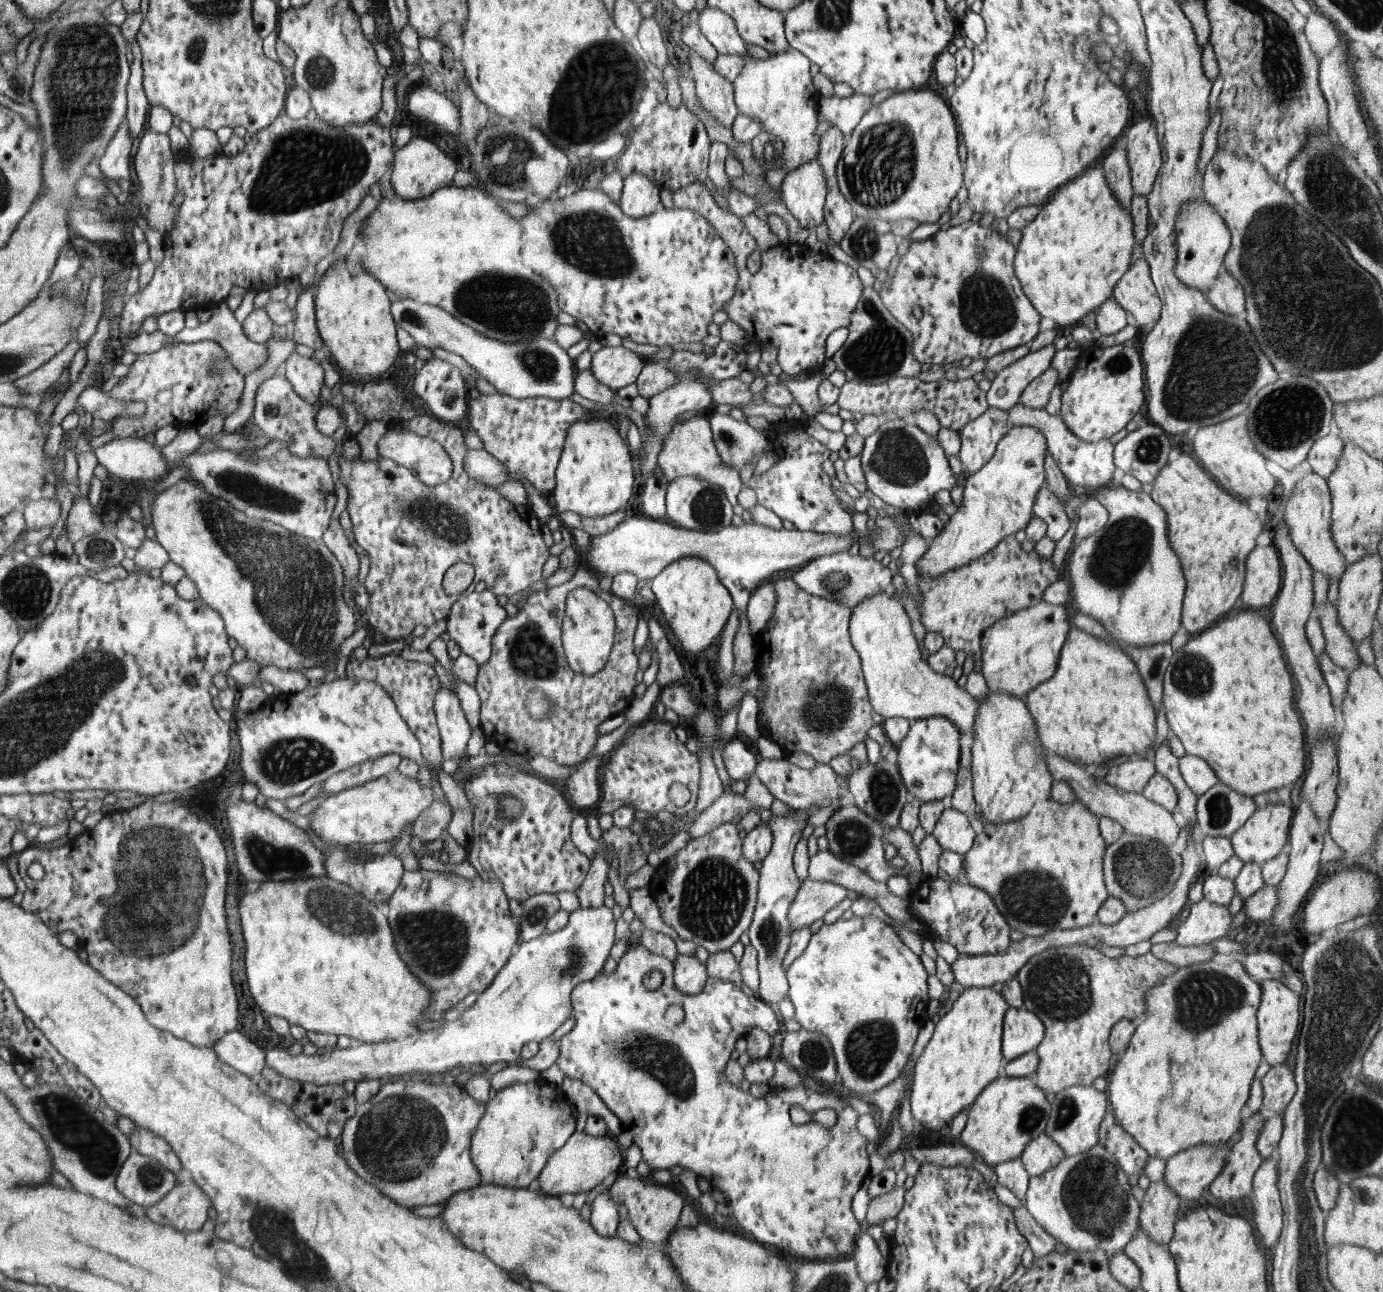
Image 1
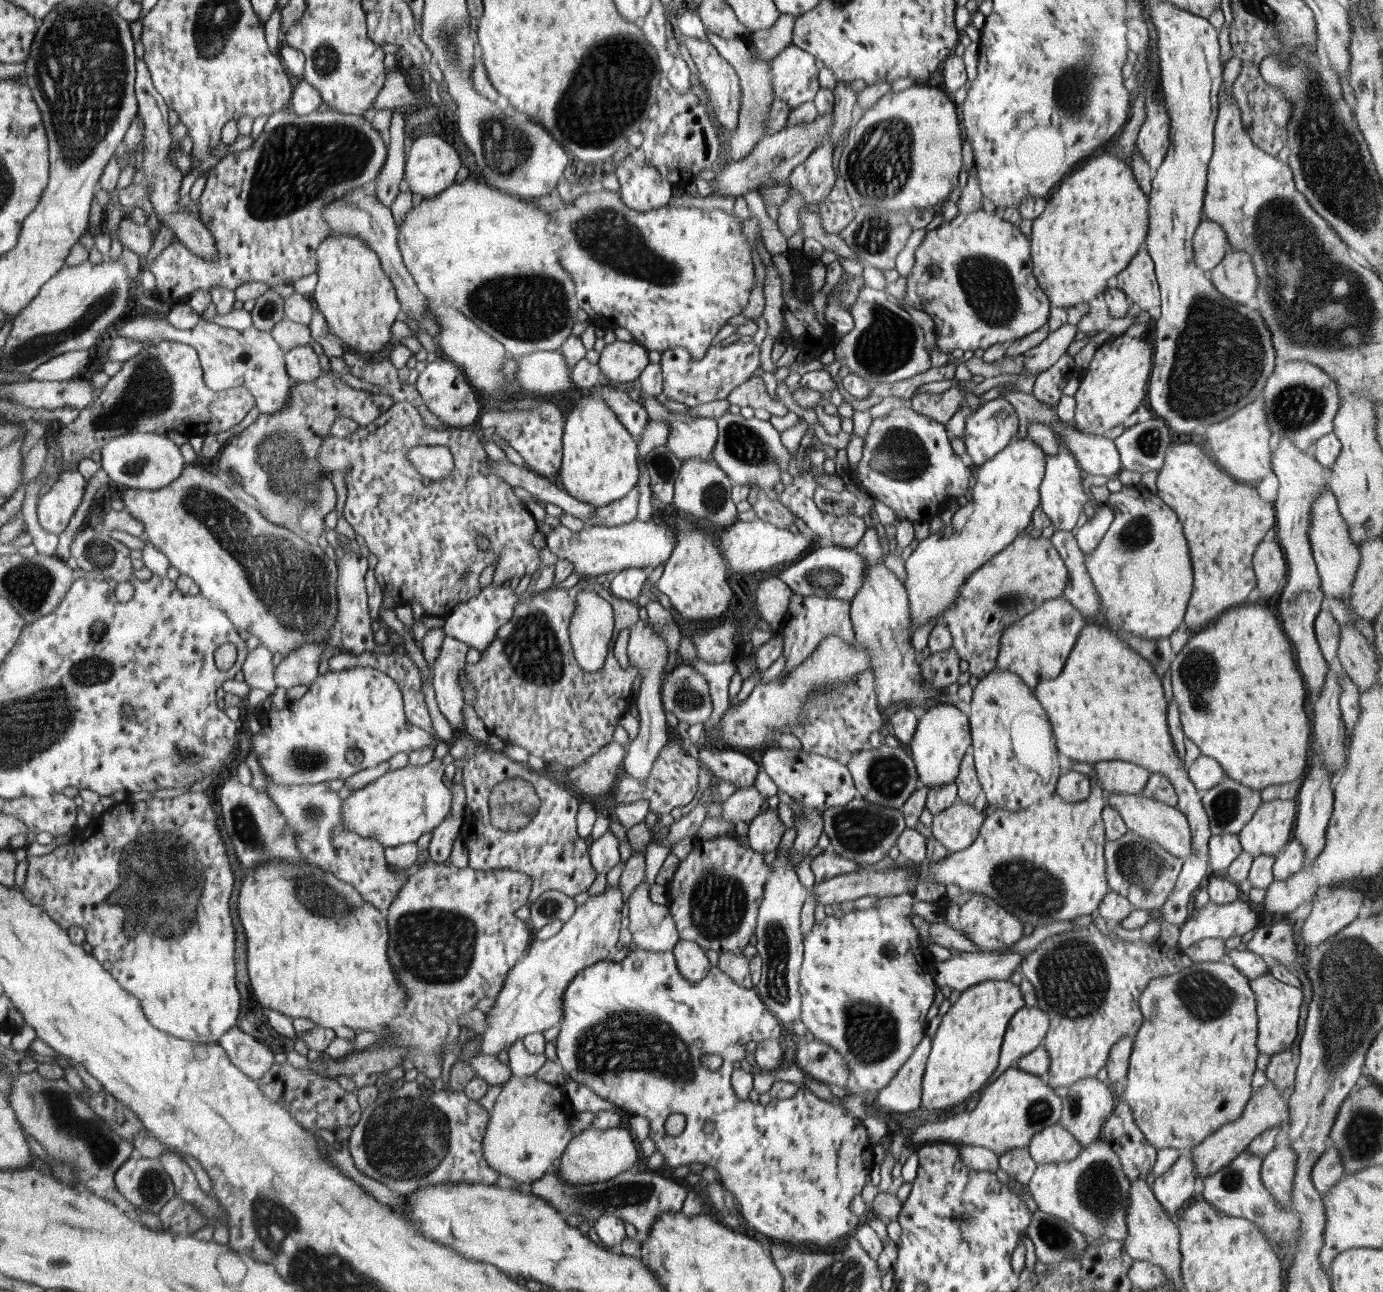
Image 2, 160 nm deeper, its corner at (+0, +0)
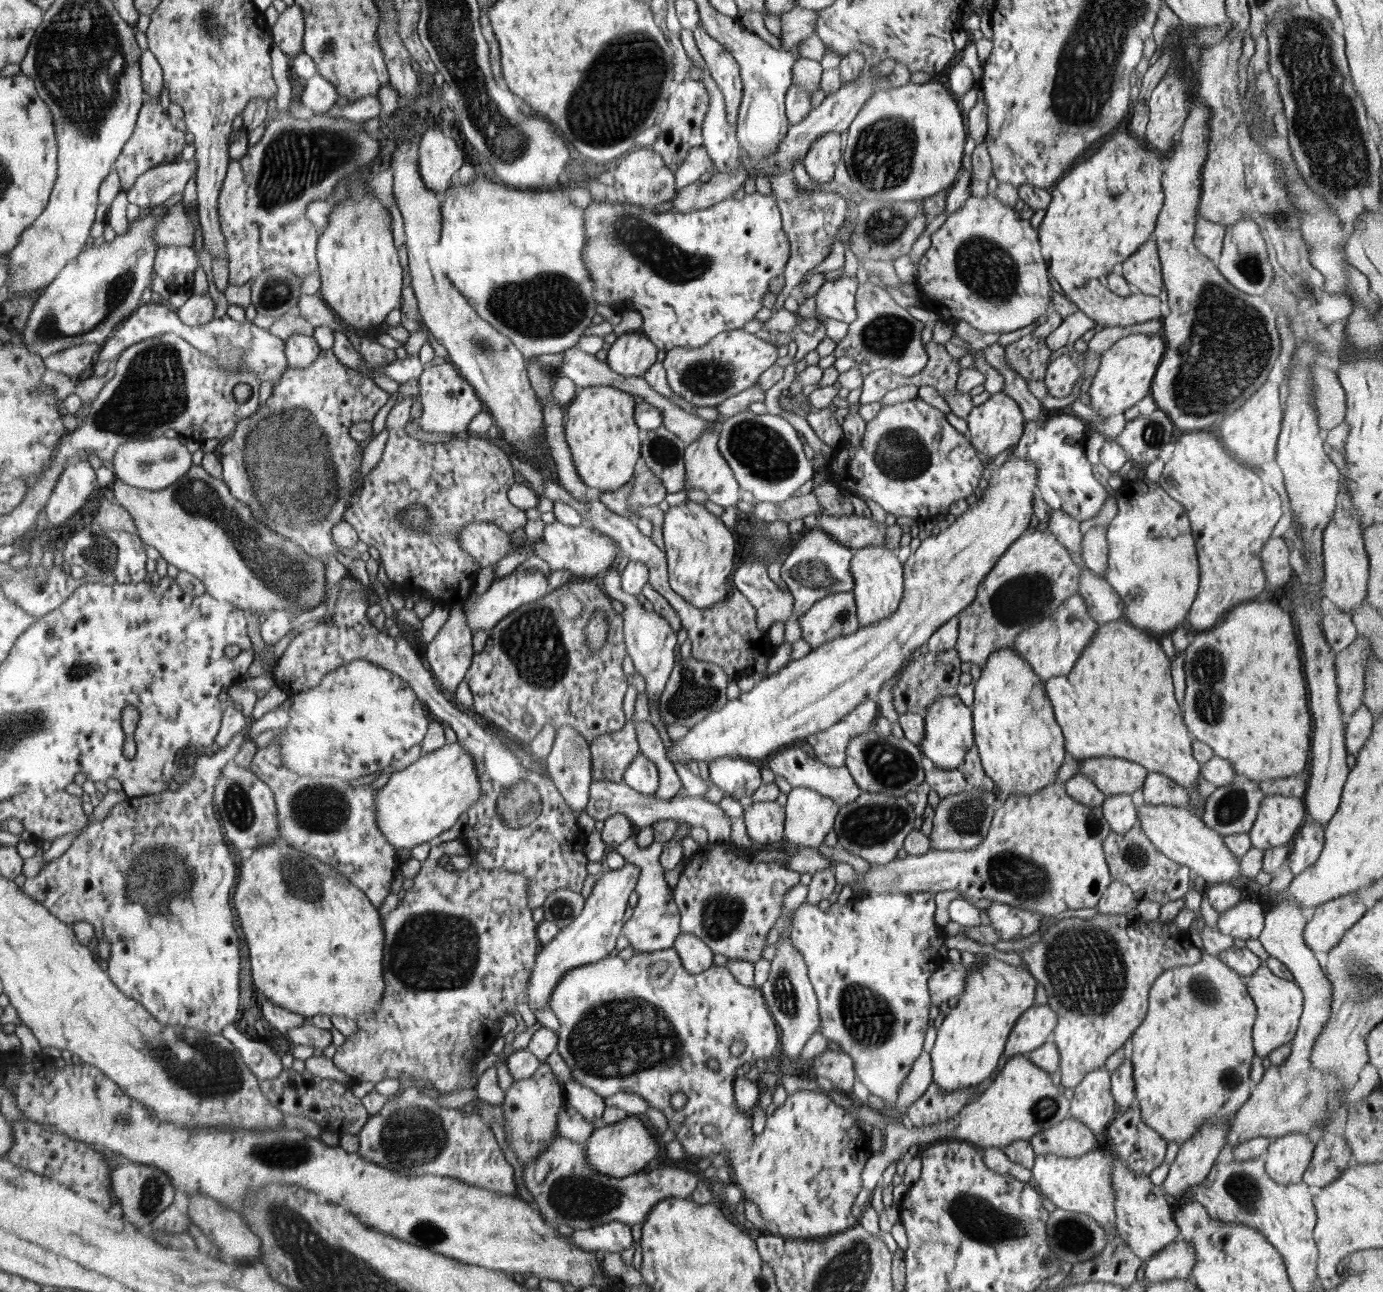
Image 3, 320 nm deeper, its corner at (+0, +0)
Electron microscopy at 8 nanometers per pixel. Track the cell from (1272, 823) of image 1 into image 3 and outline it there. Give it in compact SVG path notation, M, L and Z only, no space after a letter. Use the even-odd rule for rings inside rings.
M1265 795L1260 803L1256 821L1253 823L1252 829L1248 832L1252 848L1266 851L1270 848L1284 846L1284 844L1287 844L1291 840L1296 830L1304 824L1306 812L1305 804L1300 798Z

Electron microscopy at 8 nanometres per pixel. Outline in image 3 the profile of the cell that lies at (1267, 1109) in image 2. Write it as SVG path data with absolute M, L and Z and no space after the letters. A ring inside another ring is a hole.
M1283 895L1279 901L1265 914L1264 930L1258 939L1270 957L1280 960L1293 974L1293 981L1303 992L1303 1013L1292 1039L1290 1056L1281 1065L1271 1065L1265 1070L1247 1102L1230 1120L1226 1144L1232 1147L1258 1137L1272 1138L1290 1133L1306 1134L1312 1130L1327 1130L1347 1102L1345 1086L1339 1081L1339 1076L1332 1070L1323 1073L1315 1069L1310 1060L1315 1042L1332 1014L1332 983L1320 968L1314 951L1304 942L1303 932L1307 922L1303 908L1292 896Z

